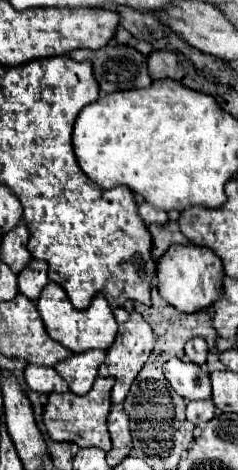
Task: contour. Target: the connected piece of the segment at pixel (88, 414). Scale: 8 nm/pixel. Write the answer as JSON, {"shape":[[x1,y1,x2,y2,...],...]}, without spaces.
{"shape":[[98,376,92,390,84,396,76,396,72,392,66,394,50,394,48,404,44,406,44,426,54,442,76,442,80,448,84,446,98,446,104,452,112,448,110,434,106,428,106,420,112,408,110,390,114,386,112,378]]}

